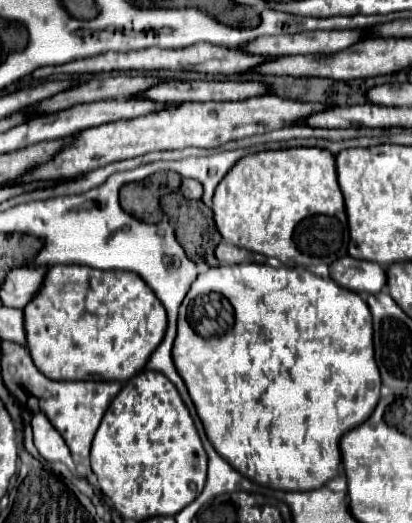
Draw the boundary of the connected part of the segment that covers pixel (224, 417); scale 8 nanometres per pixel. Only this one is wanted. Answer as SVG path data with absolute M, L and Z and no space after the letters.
M242 263L242 265L218 265L208 269L206 273L198 275L192 283L186 299L182 301L178 313L178 335L174 341L174 365L178 367L178 375L182 375L188 393L196 405L196 411L202 419L206 435L214 449L244 477L272 487L280 491L312 491L332 477L338 475L340 467L340 449L338 441L350 429L362 425L374 411L380 399L380 373L374 361L374 347L372 347L372 315L364 299L358 293L346 291L338 287L330 277L318 277L309 270L298 267L290 269L287 266L268 267L256 263Z

